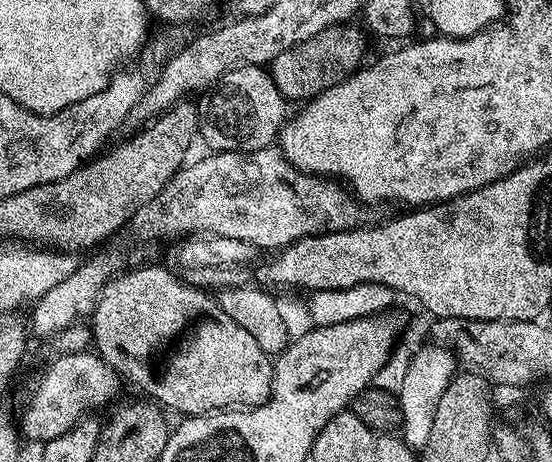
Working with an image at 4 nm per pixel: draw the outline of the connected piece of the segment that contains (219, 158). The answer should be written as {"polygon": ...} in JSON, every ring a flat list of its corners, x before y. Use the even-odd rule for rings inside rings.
{"polygon":[[278,148,254,150,248,154,238,150,224,150,211,152,206,156,208,158,204,162,192,161,184,165,183,169,171,177,169,184,161,188,157,197,137,208,129,223,129,231,131,230,137,241,159,238,162,234,186,236,202,232,248,242,260,251,275,252,298,238,314,234,332,234,338,230,353,230,364,221,364,207,360,199,356,198,342,181,298,170,291,161,283,157,282,150]]}

